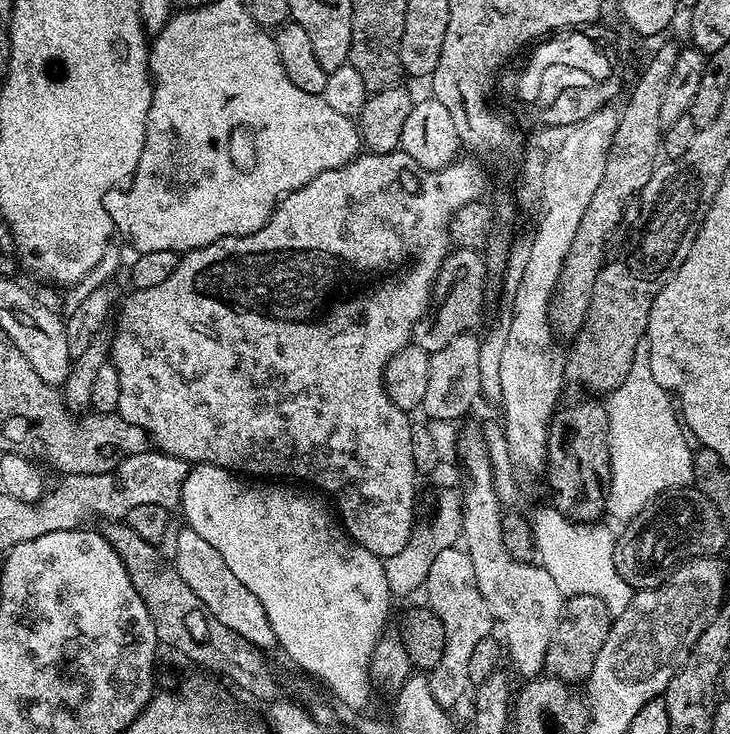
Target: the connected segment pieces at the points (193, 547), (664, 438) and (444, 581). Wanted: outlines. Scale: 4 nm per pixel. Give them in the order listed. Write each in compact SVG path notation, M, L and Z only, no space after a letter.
M187 526L182 528L176 538L174 567L182 576L182 580L190 586L190 590L200 598L200 602L220 624L246 638L257 648L268 650L268 647L277 645L276 634L269 624L269 616L262 602L240 582L238 577L234 576L234 572L223 561L218 550Z
M647 339L638 342L630 374L626 374L624 381L610 394L610 400L612 471L606 488L606 512L619 522L627 522L657 496L692 484L694 452L688 449L689 437L682 427L673 397L658 386L650 374Z
M453 546L437 552L432 566L429 568L427 579L428 589L432 604L430 611L439 618L446 630L446 646L440 659L440 663L431 669L428 676L428 685L445 710L459 702L470 688L470 677L468 667L475 652L475 647L485 640L487 636L493 635L492 620L494 624L494 613L486 602L482 590L478 590L478 582L474 578L474 562L467 551Z

